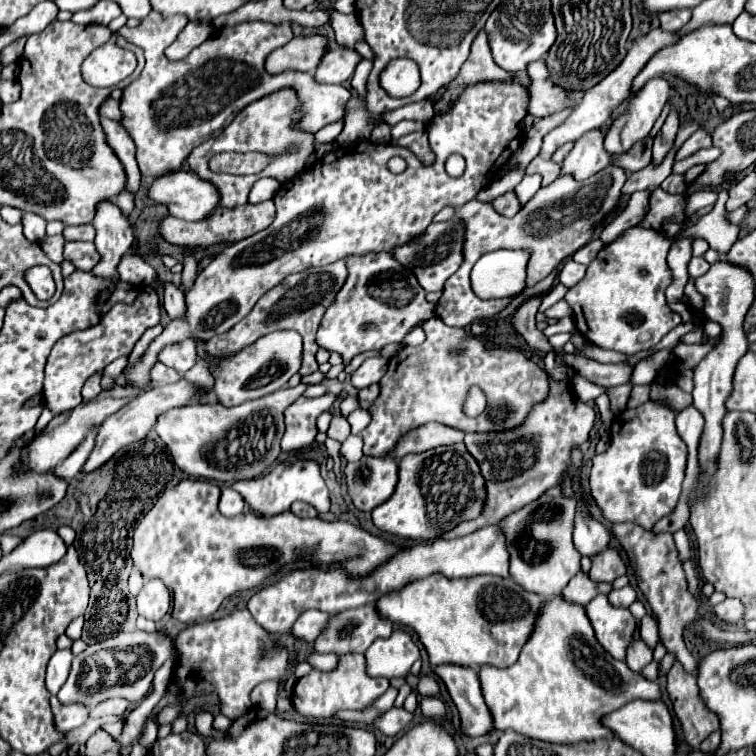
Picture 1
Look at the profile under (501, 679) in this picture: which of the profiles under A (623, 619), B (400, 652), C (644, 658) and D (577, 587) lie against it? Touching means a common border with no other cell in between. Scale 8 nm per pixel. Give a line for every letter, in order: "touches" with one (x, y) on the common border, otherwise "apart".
A: touches (597, 640)
B: apart
C: touches (630, 668)
D: touches (572, 601)

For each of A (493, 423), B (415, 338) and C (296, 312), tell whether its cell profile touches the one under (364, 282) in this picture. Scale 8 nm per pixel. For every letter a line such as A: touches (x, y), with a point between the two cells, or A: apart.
A: touches (428, 319)
B: touches (408, 332)
C: touches (330, 303)

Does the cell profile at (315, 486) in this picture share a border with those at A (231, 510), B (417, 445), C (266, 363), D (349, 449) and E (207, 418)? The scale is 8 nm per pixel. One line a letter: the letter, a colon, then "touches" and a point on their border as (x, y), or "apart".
A: touches (240, 494)
B: apart
C: apart
D: apart
E: touches (254, 477)

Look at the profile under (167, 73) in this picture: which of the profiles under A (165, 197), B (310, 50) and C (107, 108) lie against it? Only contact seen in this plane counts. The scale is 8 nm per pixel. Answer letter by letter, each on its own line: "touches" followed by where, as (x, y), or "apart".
A: touches (168, 172)
B: touches (284, 71)
C: touches (119, 110)

